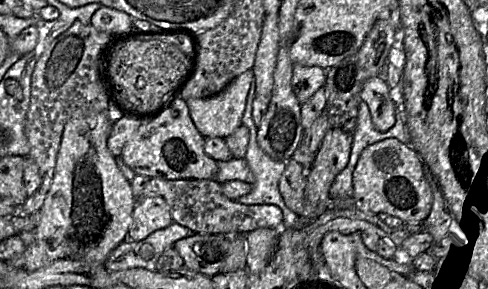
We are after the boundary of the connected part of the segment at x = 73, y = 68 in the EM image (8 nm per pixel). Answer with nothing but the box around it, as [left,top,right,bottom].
[18,22,109,214]

